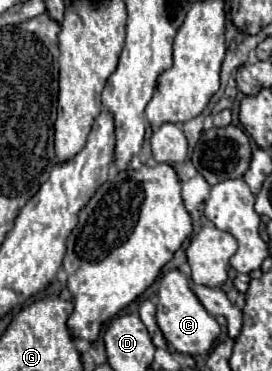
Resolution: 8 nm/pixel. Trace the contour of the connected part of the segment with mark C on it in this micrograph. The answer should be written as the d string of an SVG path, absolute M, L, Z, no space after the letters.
M179 269L169 271L159 281L157 297L159 297L157 323L163 331L169 347L173 347L177 353L185 353L185 355L205 355L213 347L215 339L219 337L221 327L215 321L215 317L205 311L205 307L201 305L201 301L193 293L189 279Z

